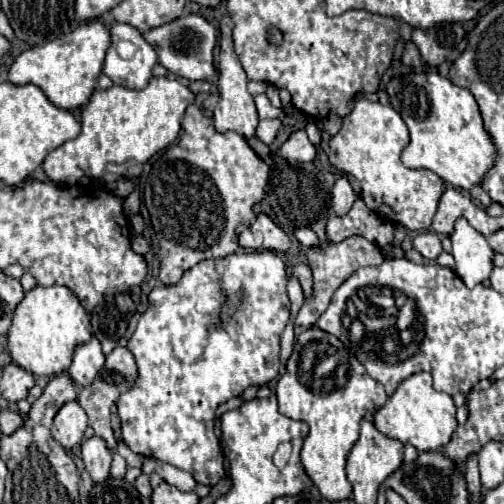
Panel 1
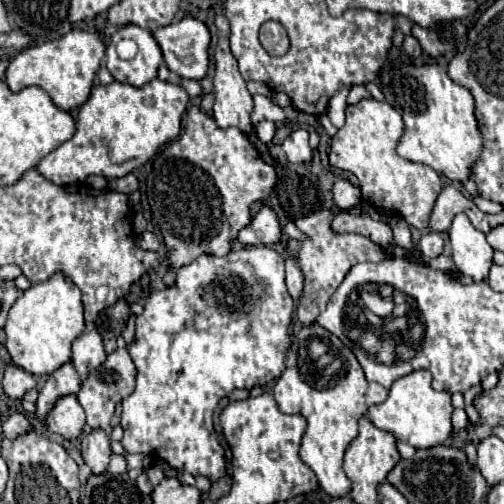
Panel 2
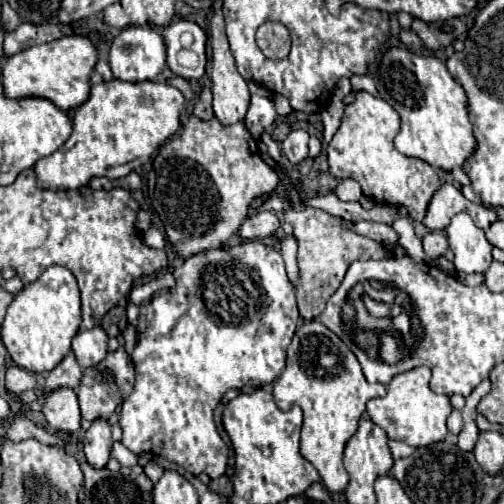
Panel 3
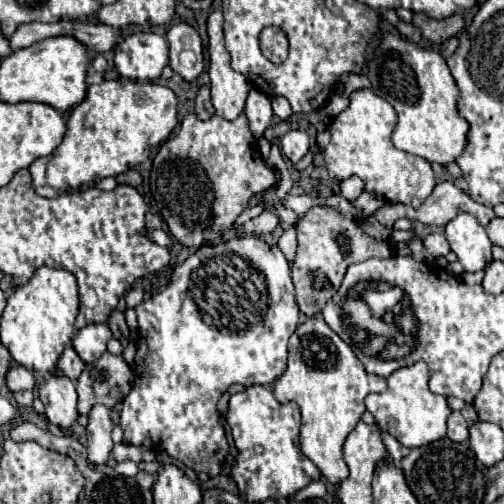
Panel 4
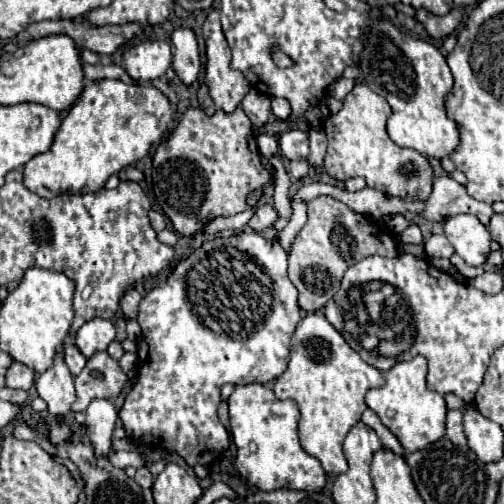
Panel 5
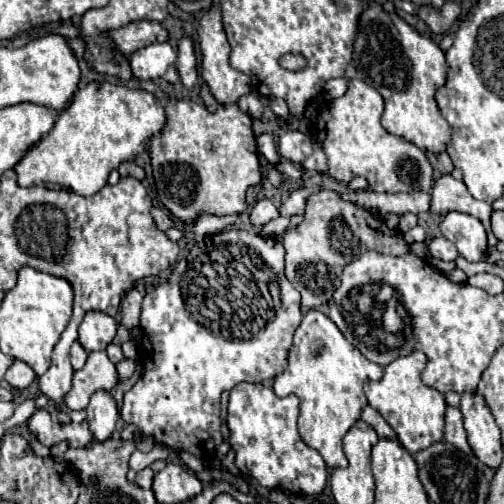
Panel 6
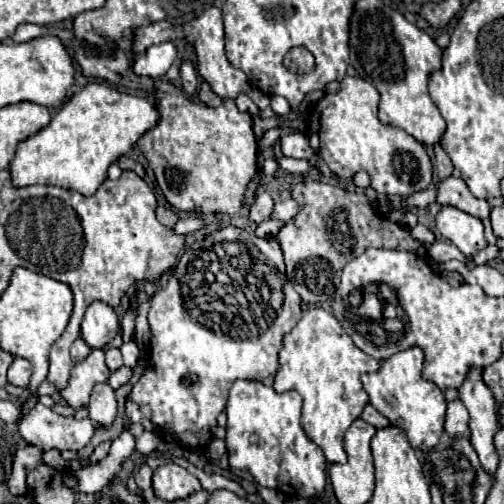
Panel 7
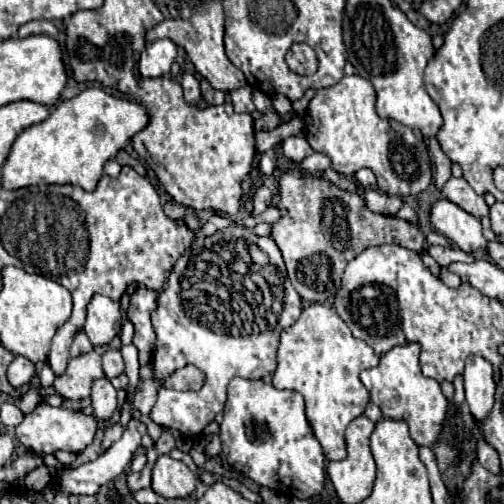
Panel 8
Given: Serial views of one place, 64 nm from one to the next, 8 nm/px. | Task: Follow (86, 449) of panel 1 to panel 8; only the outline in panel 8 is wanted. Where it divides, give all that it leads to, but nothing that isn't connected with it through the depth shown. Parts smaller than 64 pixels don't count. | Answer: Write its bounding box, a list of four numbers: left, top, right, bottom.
[92,376,116,418]

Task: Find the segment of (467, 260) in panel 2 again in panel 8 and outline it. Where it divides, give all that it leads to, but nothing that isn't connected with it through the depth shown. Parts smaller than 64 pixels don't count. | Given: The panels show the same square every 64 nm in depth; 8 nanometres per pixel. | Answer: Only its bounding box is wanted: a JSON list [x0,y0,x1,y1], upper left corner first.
[430,198,486,252]

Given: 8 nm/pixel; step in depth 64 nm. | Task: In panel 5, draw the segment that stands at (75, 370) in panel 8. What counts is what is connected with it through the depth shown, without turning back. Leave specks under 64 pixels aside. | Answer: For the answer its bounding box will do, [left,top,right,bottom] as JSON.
[72,352,128,412]

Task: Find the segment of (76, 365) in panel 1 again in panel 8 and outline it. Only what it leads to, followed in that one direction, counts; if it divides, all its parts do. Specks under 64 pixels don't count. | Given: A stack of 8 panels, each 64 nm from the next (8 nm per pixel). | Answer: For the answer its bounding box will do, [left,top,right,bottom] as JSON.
[84,296,122,346]

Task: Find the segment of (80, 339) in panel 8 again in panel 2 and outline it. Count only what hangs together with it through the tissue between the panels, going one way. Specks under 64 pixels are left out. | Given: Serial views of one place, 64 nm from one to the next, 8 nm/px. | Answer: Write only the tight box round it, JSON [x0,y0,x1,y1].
[38,360,80,420]

